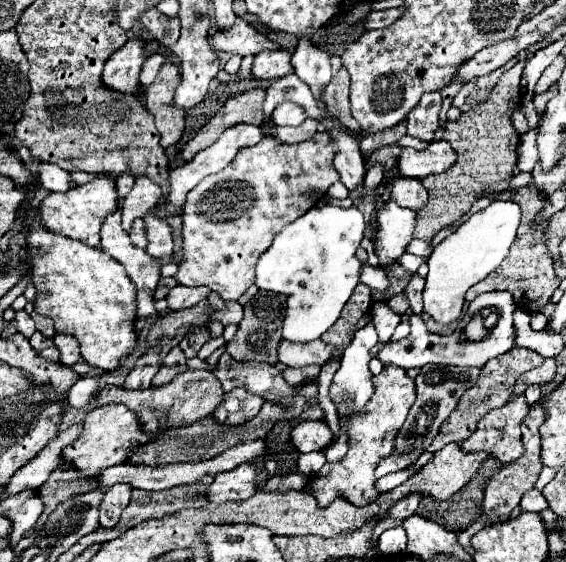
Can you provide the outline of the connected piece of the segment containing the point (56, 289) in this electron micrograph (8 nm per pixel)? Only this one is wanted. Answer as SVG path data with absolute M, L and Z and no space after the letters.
M27 201L23 211L29 225L27 251L31 253L29 277L37 287L35 311L51 317L57 333L73 335L81 345L81 357L101 371L115 371L121 357L127 357L137 347L135 319L135 285L127 277L123 265L107 257L95 247L87 247L75 239L43 229L39 211Z

